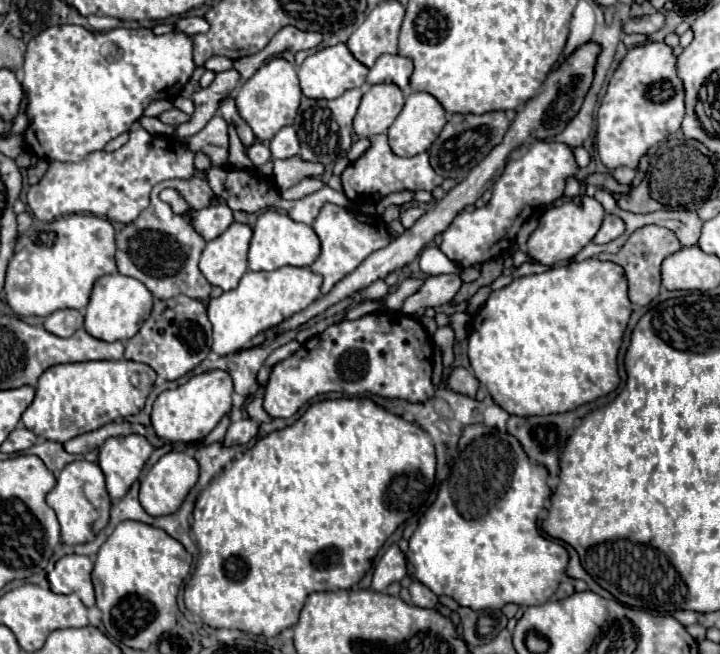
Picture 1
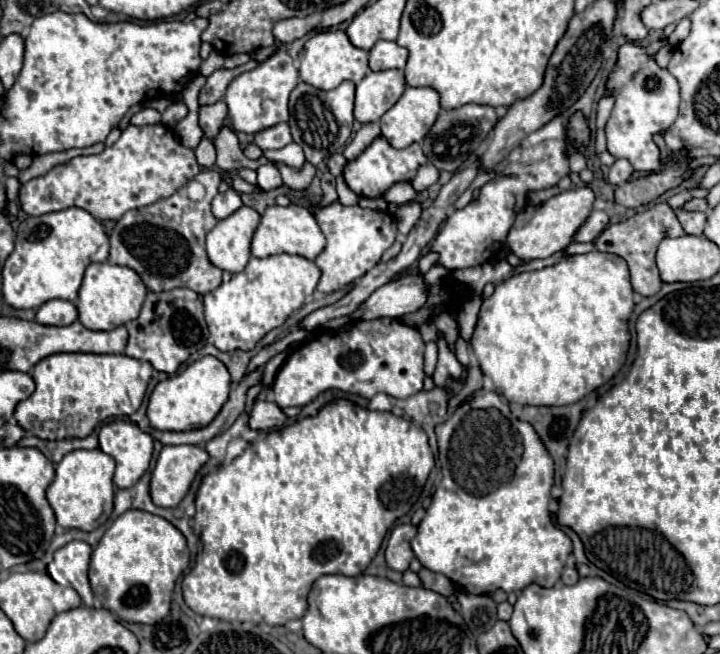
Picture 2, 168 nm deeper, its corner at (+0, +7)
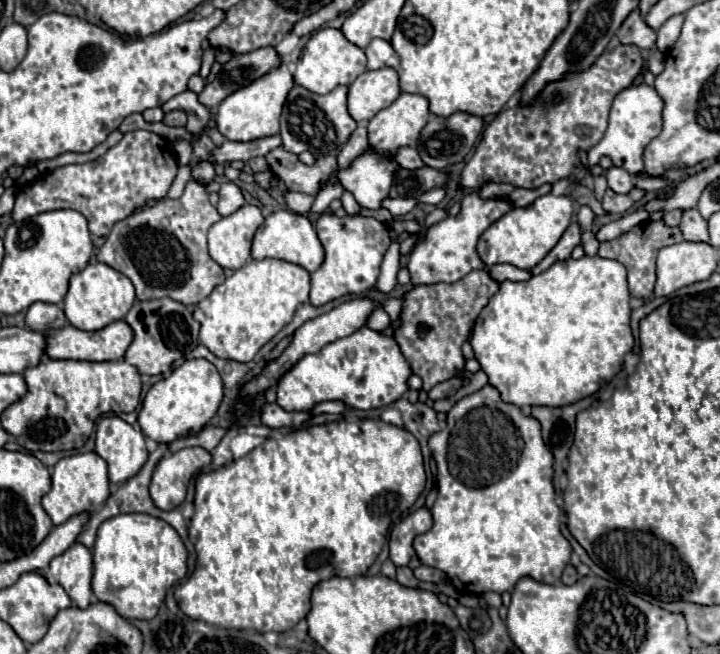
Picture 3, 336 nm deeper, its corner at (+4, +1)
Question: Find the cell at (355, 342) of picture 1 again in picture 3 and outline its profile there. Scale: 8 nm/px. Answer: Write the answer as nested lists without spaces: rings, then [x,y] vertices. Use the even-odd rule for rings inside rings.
[[[364,326],[346,338],[330,342],[320,352],[300,358],[280,378],[276,402],[288,412],[310,410],[314,404],[330,400],[340,400],[358,410],[382,408],[400,400],[408,392],[410,376],[412,368],[400,352],[394,336],[386,336]]]

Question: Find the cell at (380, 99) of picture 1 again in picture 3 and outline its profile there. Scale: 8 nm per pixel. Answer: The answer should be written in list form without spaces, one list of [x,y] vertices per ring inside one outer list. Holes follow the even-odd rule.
[[[394,68],[368,70],[348,88],[348,112],[356,122],[370,120],[398,98],[398,74]]]

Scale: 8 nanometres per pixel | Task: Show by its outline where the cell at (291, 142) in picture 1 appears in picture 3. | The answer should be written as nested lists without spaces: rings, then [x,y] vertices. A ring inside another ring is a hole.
[[[266,136],[266,138],[258,138],[258,140],[250,140],[250,142],[230,142],[226,140],[220,148],[216,148],[212,152],[212,158],[216,162],[232,162],[232,160],[242,160],[248,162],[250,158],[256,156],[266,156],[270,150],[278,148],[282,144],[282,138],[276,136]]]

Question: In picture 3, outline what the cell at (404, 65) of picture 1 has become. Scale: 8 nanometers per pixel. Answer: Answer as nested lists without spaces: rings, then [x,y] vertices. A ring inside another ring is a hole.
[[[374,38],[364,52],[366,52],[366,58],[368,58],[368,70],[380,70],[380,68],[386,68],[386,66],[398,68],[398,64],[400,64],[398,54],[394,52],[392,44],[386,42],[386,40]]]

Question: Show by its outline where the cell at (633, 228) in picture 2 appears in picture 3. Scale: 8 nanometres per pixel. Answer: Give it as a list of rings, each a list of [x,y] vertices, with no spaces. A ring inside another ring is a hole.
[[[662,220],[656,222],[642,222],[638,226],[634,226],[632,230],[624,232],[622,236],[608,240],[608,242],[600,242],[600,250],[598,256],[602,258],[612,258],[618,260],[626,266],[628,270],[628,286],[630,286],[630,294],[634,298],[650,298],[654,292],[654,284],[656,284],[656,274],[654,274],[654,264],[656,264],[656,254],[660,248],[672,246],[676,242],[682,242],[682,232],[680,228],[672,228],[666,226]]]

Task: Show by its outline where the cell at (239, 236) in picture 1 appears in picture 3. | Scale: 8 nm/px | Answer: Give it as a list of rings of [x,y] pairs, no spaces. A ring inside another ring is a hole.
[[[244,204],[234,214],[220,218],[208,232],[208,254],[210,254],[210,258],[228,270],[238,270],[238,266],[244,266],[250,260],[252,238],[254,238],[256,230],[262,222],[264,222],[264,216],[262,216],[260,208],[250,206],[250,204]]]

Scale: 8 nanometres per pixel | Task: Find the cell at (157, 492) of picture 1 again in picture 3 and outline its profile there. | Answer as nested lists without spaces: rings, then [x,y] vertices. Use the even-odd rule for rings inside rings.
[[[200,446],[164,454],[152,474],[150,482],[152,502],[160,510],[174,510],[184,500],[192,476],[200,472],[202,466],[208,466],[210,460],[212,460],[210,452]]]

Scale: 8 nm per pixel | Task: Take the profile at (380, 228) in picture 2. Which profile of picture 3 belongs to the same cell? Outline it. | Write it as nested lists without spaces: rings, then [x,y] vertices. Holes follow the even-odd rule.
[[[324,212],[316,222],[316,234],[324,246],[326,258],[324,264],[312,272],[310,302],[314,306],[322,306],[344,294],[364,294],[376,284],[384,252],[390,244],[390,230],[386,224],[364,216],[338,218],[332,212]]]

